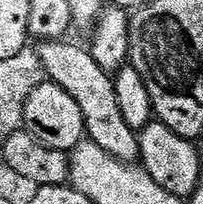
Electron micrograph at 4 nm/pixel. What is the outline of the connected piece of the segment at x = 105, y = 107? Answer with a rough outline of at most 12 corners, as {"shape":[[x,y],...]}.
{"shape":[[71,40],[40,42],[44,75],[77,100],[86,137],[138,163],[114,77]]}

